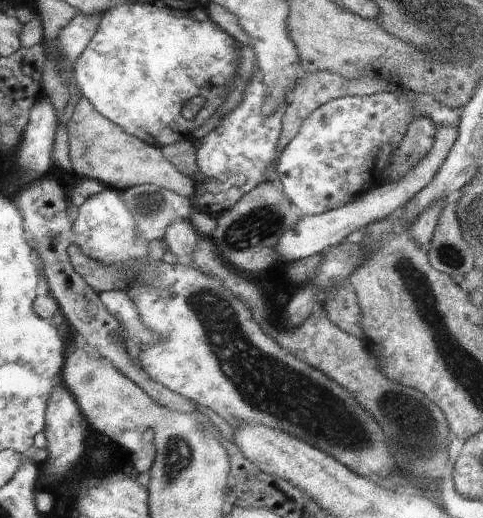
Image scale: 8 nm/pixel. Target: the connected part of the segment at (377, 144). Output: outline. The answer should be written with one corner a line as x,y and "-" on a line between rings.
411,89
398,92
383,91
367,96
343,97
333,99
319,109
315,109
301,125
299,133
280,152
277,163
278,185
285,197
294,205
302,217
319,215
345,205
351,199
360,198
366,191
376,188
384,181
383,173
389,161
403,141
409,123
415,117
429,117
438,125
455,125
460,122
460,109
449,109
437,103
427,93
417,93

